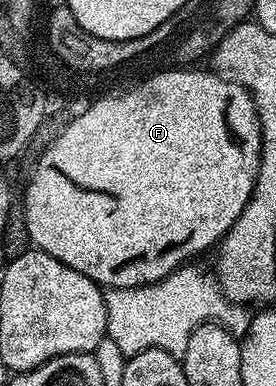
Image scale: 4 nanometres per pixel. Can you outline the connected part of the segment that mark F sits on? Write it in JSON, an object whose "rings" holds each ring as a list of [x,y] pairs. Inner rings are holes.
{"rings":[[[208,69],[200,73],[161,73],[160,79],[146,81],[142,88],[130,89],[129,95],[98,99],[89,111],[82,113],[82,118],[66,128],[66,133],[50,145],[47,153],[40,151],[38,159],[22,200],[31,246],[62,261],[62,265],[70,265],[70,269],[78,269],[78,273],[90,277],[101,288],[144,286],[185,266],[191,255],[200,255],[207,247],[215,248],[234,221],[238,221],[250,201],[260,168],[260,118],[247,89],[223,74]]]}

